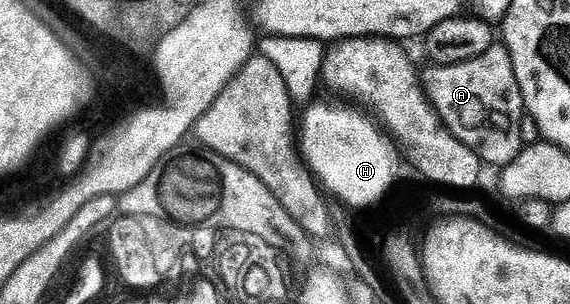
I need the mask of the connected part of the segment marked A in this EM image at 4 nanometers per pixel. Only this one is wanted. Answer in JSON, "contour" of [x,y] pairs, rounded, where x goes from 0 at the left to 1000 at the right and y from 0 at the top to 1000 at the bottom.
{"contour":[[[865,151],[828,197],[807,211],[765,211],[739,250],[742,306],[777,408],[816,480],[828,487],[849,543],[900,536],[921,484],[918,299],[900,230],[900,191],[888,151]]]}

